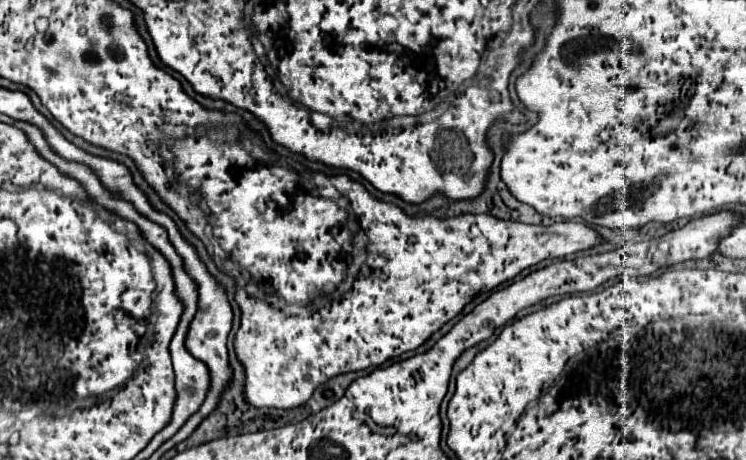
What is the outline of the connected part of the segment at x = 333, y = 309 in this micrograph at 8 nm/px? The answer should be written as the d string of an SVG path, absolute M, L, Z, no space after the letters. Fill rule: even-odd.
M346 174L330 178L336 178L335 187L348 187L349 210L358 216L362 230L368 232L366 268L376 266L376 272L382 272L384 278L372 278L372 272L366 272L366 278L362 276L350 282L350 290L344 290L340 302L324 300L318 310L312 308L304 316L286 316L284 312L250 298L244 286L236 286L236 302L242 310L242 320L240 330L234 336L234 350L246 374L244 398L254 408L290 410L302 406L320 384L338 374L380 366L388 358L416 350L448 320L458 316L476 294L492 292L502 282L512 280L524 268L542 260L564 258L600 242L600 236L582 222L534 226L514 220L498 220L488 214L462 214L452 218L436 218L432 214L408 216L396 204L376 200L360 182Z

